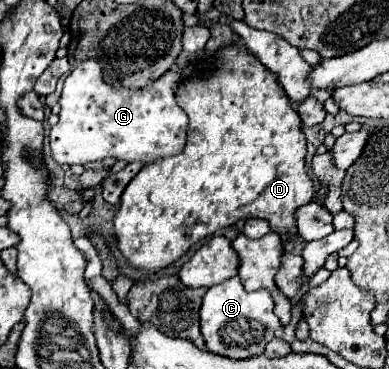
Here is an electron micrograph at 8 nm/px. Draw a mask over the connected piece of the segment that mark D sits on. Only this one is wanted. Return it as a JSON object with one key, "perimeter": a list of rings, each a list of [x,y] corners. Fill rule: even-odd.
{"perimeter":[[[226,46],[222,50],[216,52],[216,58],[214,58],[214,72],[208,74],[204,80],[196,78],[192,80],[190,84],[186,82],[184,86],[178,88],[178,104],[180,108],[184,108],[184,112],[188,114],[190,118],[190,124],[188,124],[188,142],[186,142],[186,148],[182,154],[178,156],[170,156],[170,158],[160,158],[156,160],[154,164],[148,164],[144,166],[136,176],[134,180],[126,186],[122,198],[120,198],[120,204],[118,204],[118,210],[114,214],[114,234],[116,234],[116,240],[118,240],[118,250],[120,254],[124,256],[124,260],[142,270],[144,274],[154,274],[166,266],[170,266],[172,262],[176,262],[180,256],[184,256],[194,244],[198,244],[200,240],[212,236],[214,232],[226,228],[226,226],[232,226],[236,224],[240,218],[266,218],[268,222],[272,222],[272,230],[280,230],[280,232],[296,232],[296,226],[294,226],[294,212],[298,206],[302,204],[308,204],[314,196],[314,188],[312,188],[312,180],[306,172],[306,162],[304,162],[304,156],[306,156],[306,140],[304,140],[304,134],[302,134],[302,124],[300,124],[300,116],[296,114],[296,110],[290,106],[288,98],[286,98],[286,92],[282,90],[282,86],[278,84],[278,76],[274,76],[274,72],[270,72],[256,56],[252,56],[244,46]]]}

